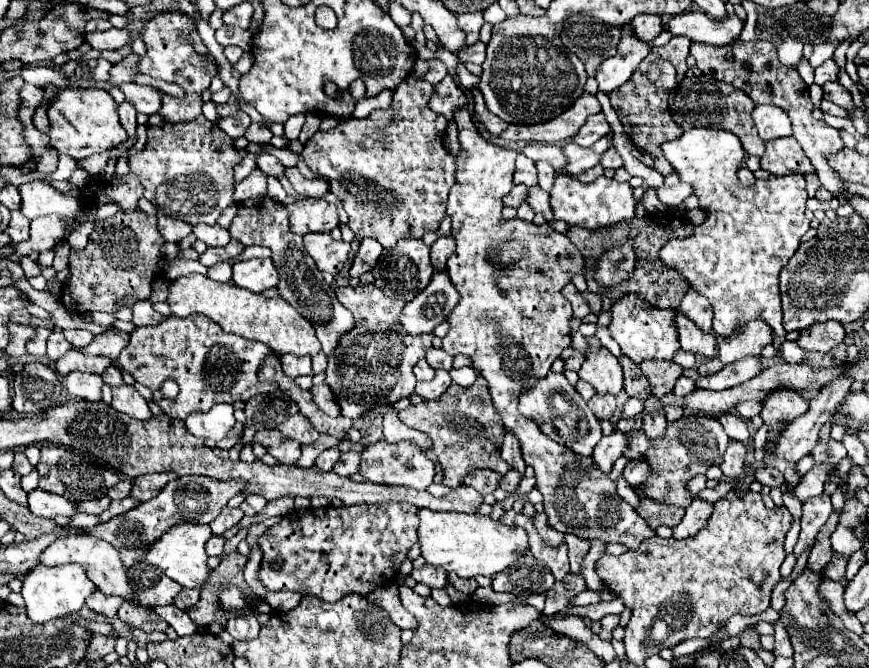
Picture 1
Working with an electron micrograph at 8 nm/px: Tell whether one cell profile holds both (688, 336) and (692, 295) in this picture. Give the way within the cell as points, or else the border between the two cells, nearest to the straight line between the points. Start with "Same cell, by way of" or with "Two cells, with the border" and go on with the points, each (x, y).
Two cells, with the border (678, 314), (686, 315), (691, 321), (693, 321), (693, 323), (699, 329), (701, 329), (701, 331), (703, 331), (703, 333), (712, 334)

